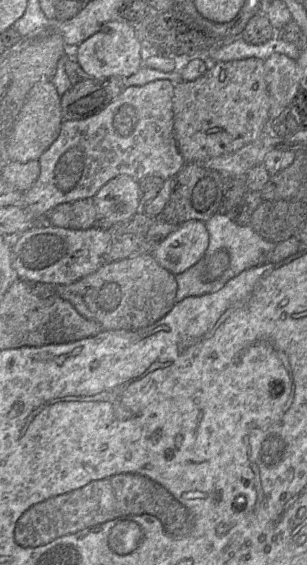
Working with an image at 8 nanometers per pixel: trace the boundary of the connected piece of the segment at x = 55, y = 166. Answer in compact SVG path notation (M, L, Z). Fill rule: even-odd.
M159 79L147 83L143 86L129 86L119 94L105 109L82 120L63 120L61 130L57 139L38 159L40 162L40 175L33 186L24 192L22 205L25 210L31 213L36 219L45 218L47 213L61 203L75 201L79 199L88 199L93 197L103 185L109 180L119 175L128 175L135 180L140 181L148 176L158 176L164 180L174 178L176 174L184 167L186 161L182 157L174 137L174 112L173 112L173 96L175 84L167 79Z

